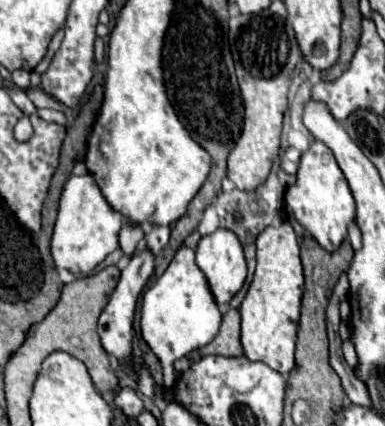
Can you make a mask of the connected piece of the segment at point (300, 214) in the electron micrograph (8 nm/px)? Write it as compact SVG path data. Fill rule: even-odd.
M316 140L302 154L296 178L296 184L286 190L286 208L292 210L294 218L312 234L312 238L326 252L338 250L340 244L348 238L348 226L356 218L356 204L348 182L344 180L344 174L340 172L336 158L332 156L332 150Z

